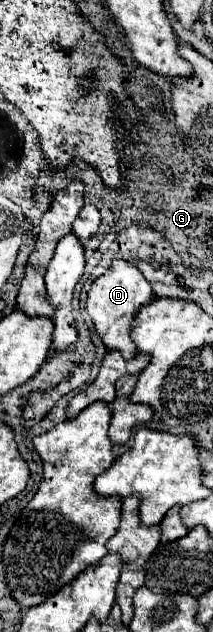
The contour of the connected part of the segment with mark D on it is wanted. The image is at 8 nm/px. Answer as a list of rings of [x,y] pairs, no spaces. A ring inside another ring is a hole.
[[[114,261],[112,267],[100,275],[88,291],[86,311],[90,313],[100,339],[108,349],[118,349],[124,359],[132,359],[138,351],[134,349],[134,341],[130,341],[130,317],[134,317],[134,313],[138,313],[138,309],[150,299],[154,299],[152,285],[146,281],[142,271],[128,261]]]

